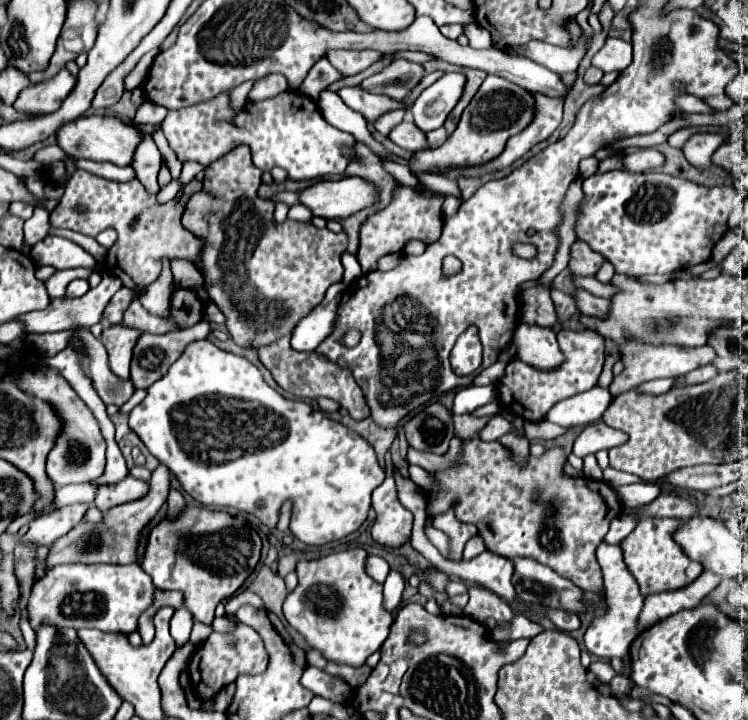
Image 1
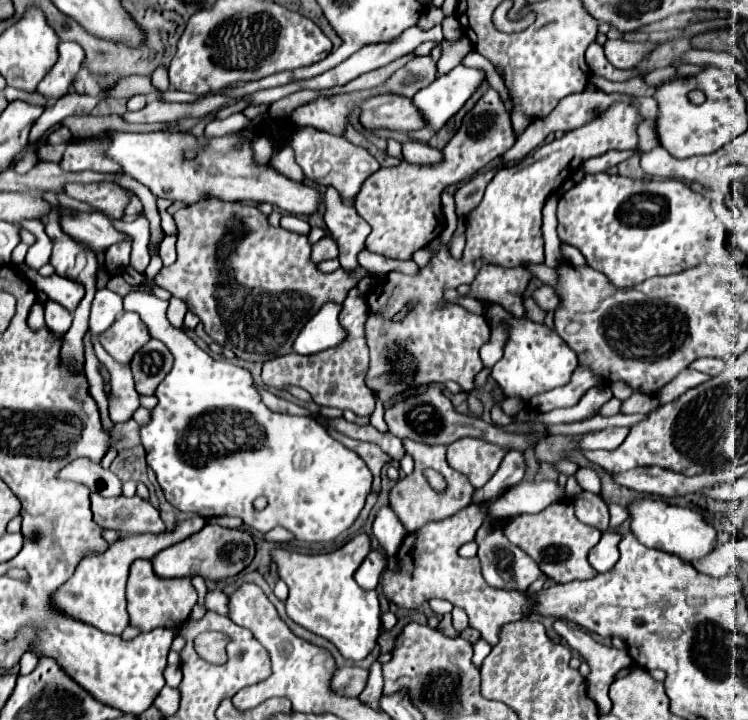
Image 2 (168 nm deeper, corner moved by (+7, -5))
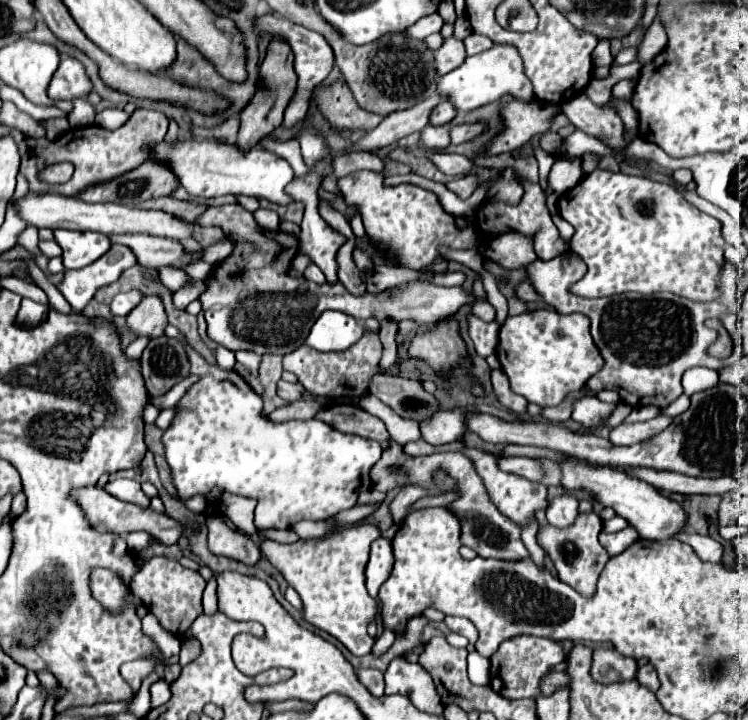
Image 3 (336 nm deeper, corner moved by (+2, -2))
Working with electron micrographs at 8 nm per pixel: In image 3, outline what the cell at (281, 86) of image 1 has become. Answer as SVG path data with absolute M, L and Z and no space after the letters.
M451 37L447 39L441 49L435 51L435 63L437 63L437 71L439 75L445 75L453 69L457 69L463 61L465 61L465 47L463 47L463 41Z

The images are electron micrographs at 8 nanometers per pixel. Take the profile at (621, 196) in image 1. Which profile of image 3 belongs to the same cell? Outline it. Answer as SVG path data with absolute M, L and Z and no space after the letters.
M595 169L591 175L583 177L583 181L573 187L573 191L567 191L559 197L559 213L575 227L571 251L575 251L589 267L585 277L569 287L569 293L595 299L625 291L669 291L693 301L713 301L721 295L719 279L721 267L725 265L725 241L721 237L721 223L701 213L691 203L685 203L685 199L673 187L651 181L647 177Z

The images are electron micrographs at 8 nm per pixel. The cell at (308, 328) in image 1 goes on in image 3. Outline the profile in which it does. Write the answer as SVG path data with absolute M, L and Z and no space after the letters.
M325 311L311 327L307 345L317 351L345 351L361 339L363 327L341 311Z

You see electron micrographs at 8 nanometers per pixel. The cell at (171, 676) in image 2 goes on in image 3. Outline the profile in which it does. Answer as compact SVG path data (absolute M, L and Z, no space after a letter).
M153 557L149 559L141 571L133 577L133 593L143 601L143 605L159 619L159 623L171 631L175 637L181 639L181 651L179 651L179 665L185 667L201 653L201 643L197 639L187 637L187 631L191 623L203 613L201 595L205 589L205 579L191 569L181 567L177 561L171 561L167 557Z

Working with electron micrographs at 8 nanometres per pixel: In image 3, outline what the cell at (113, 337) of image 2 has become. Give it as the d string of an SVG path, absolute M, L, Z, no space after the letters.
M143 297L141 303L127 315L127 325L137 335L149 335L149 337L161 337L165 335L165 323L167 313L163 309L163 303L159 297Z

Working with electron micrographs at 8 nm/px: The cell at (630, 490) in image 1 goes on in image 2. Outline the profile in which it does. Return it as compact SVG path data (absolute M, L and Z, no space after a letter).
M608 504L610 506L610 526L612 528L616 528L618 524L622 524L626 518L628 518L628 508L626 506L622 506L622 504Z

